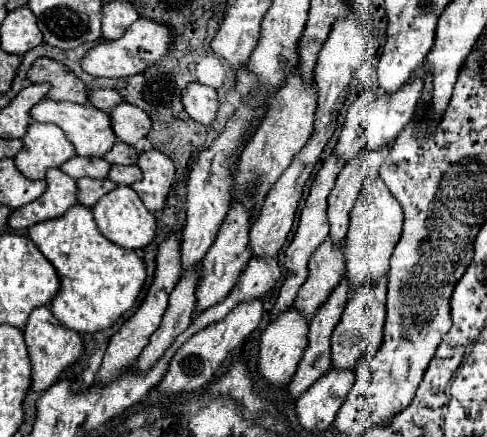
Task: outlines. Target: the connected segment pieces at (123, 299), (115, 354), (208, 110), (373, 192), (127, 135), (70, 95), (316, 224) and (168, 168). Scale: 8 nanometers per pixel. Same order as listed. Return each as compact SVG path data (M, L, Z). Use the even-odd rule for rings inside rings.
M74 204L60 218L34 224L28 236L60 278L60 290L50 302L50 310L62 326L76 332L98 332L134 306L146 280L146 266L134 250L124 250L100 236L90 208Z
M168 234L166 240L162 240L158 244L158 254L156 254L156 272L154 272L154 280L146 292L146 298L142 300L140 308L122 324L122 328L112 336L100 372L96 374L96 382L98 384L108 384L110 378L118 376L120 370L126 370L130 364L134 364L134 360L140 356L140 352L144 350L144 346L148 344L150 336L154 334L154 330L158 328L158 324L162 322L162 316L166 312L166 304L168 304L168 296L174 288L174 284L180 280L180 272L182 272L182 264L180 264L180 236L178 234Z
M192 82L182 92L182 106L190 114L192 120L208 126L214 120L216 110L218 110L216 90L200 82Z
M376 178L376 180L366 180L362 194L356 202L356 206L350 212L350 230L346 234L346 276L350 280L352 290L358 290L360 284L366 284L370 280L378 280L388 272L388 262L394 252L396 242L400 240L402 232L402 208L398 200L388 192L386 184Z
M120 102L110 110L110 122L116 138L128 146L134 146L150 130L150 118L134 104Z
M38 58L26 76L30 82L48 82L52 88L46 94L46 98L50 98L50 100L68 100L68 102L76 102L76 104L88 102L84 82L80 78L76 78L64 64L60 64L56 60Z
M332 152L332 154L324 160L322 168L318 170L318 174L316 174L316 178L314 178L314 182L312 182L312 186L310 186L310 194L308 194L308 198L306 198L306 206L304 206L304 210L302 210L302 214L300 214L298 230L296 230L296 234L294 234L292 244L290 244L288 250L286 250L286 264L284 264L284 266L286 266L288 274L286 274L286 280L284 280L284 284L282 284L282 288L280 288L280 296L278 296L278 302L276 302L274 310L272 310L272 318L278 316L282 310L286 310L286 308L294 302L296 292L300 290L300 286L304 284L304 280L306 280L306 276L308 276L308 260L310 260L314 248L318 248L318 244L322 244L322 240L324 240L324 238L328 236L328 232L330 232L328 218L326 218L328 196L330 196L330 190L334 188L336 176L338 176L338 172L342 170L342 166L344 166L344 164L342 164L342 162L336 158L336 154Z
M148 150L138 154L136 166L142 170L142 180L134 182L130 188L140 196L144 206L156 214L162 210L168 190L174 182L174 164L166 154Z

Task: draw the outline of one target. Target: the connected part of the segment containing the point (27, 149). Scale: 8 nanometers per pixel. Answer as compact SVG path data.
M28 124L22 142L24 146L14 156L14 164L30 180L42 180L48 168L58 168L74 156L74 148L70 148L62 130L52 124Z

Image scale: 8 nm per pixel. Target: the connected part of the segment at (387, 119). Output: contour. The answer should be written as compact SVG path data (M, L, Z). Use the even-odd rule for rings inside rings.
M422 78L404 84L400 90L392 94L382 94L382 96L376 96L374 92L362 94L356 102L350 104L346 112L342 134L336 144L338 158L348 162L362 150L380 150L384 146L392 146L392 140L396 140L396 136L402 132L406 122L412 118L420 96L422 96Z

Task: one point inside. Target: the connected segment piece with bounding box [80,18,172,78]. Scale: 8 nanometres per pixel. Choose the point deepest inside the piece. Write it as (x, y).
(142, 43)

